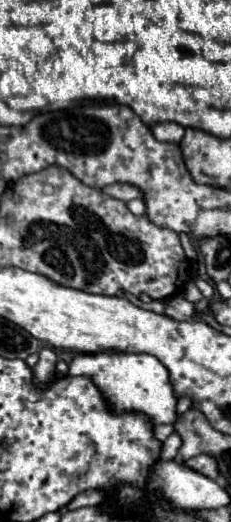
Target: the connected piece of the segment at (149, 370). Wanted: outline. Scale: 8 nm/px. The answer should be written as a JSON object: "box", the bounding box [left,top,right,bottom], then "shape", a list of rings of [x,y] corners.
{"box":[68,351,178,425],"shape":[[[98,351],[98,353],[80,353],[70,363],[68,375],[86,375],[94,385],[104,393],[108,405],[114,411],[136,411],[150,415],[154,425],[174,423],[178,419],[176,403],[178,397],[170,385],[168,369],[148,353],[120,353],[120,351]]]}

